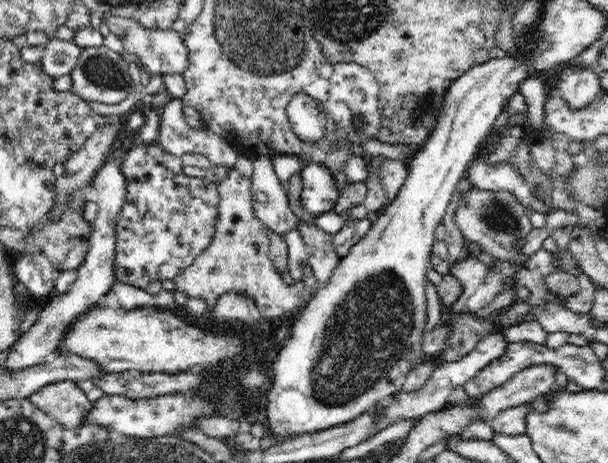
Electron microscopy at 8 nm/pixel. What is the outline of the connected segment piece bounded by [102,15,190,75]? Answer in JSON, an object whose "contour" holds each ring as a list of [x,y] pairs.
{"contour":[[[103,15],[102,24],[108,25],[110,31],[120,37],[123,47],[128,52],[129,58],[138,58],[138,64],[142,66],[146,75],[156,74],[182,74],[188,68],[188,51],[182,41],[182,35],[174,30],[160,31],[143,28],[136,21],[122,19],[111,15]]]}

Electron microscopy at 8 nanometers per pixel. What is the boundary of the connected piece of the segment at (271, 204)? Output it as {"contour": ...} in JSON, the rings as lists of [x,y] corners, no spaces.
{"contour":[[[256,155],[252,158],[252,162],[251,191],[255,215],[262,221],[265,228],[268,228],[271,232],[276,232],[277,236],[280,234],[281,238],[284,239],[286,232],[297,228],[297,217],[292,213],[286,190],[284,190],[280,178],[278,178],[274,171],[272,156]]]}

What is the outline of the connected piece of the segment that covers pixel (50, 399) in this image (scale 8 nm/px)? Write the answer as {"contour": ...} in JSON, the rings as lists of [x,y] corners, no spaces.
{"contour":[[[71,380],[41,386],[26,397],[34,407],[44,411],[68,431],[86,425],[86,416],[94,408],[94,403],[86,397],[86,387]]]}

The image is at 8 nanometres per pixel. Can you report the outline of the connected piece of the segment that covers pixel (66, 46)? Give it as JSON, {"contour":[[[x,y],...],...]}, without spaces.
{"contour":[[[53,39],[43,47],[44,54],[40,58],[42,71],[50,77],[70,74],[76,66],[84,47],[76,45],[74,41]]]}

